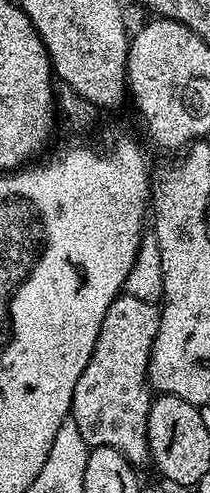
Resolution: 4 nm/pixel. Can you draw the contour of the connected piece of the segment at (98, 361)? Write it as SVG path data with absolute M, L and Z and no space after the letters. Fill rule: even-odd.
M122 293L107 309L107 317L103 317L103 325L99 329L99 337L95 341L95 349L91 353L91 361L87 361L87 369L75 381L73 409L71 417L75 425L79 425L79 433L83 433L83 441L89 448L110 447L119 453L128 463L134 465L148 464L149 442L147 441L147 417L151 402L151 391L147 386L149 377L149 358L151 345L159 333L161 309L156 302L139 300L129 294Z

